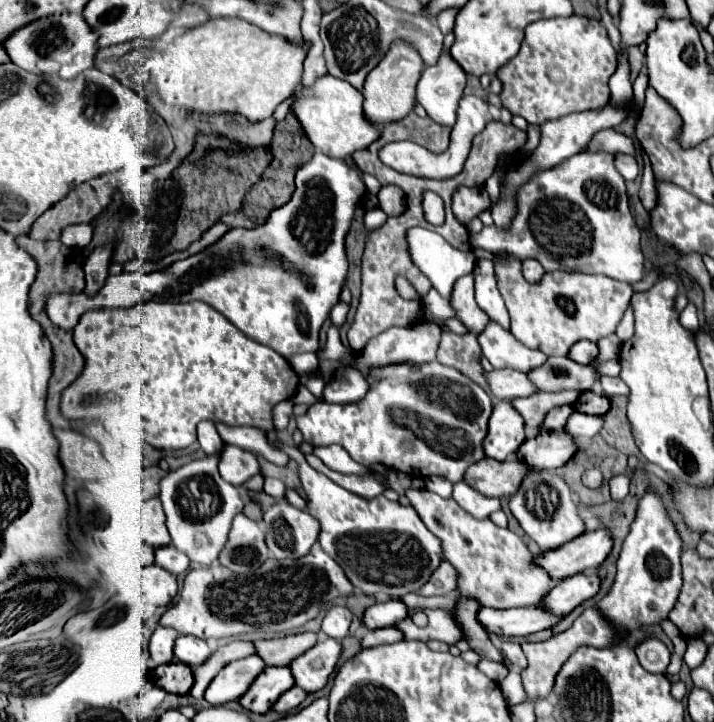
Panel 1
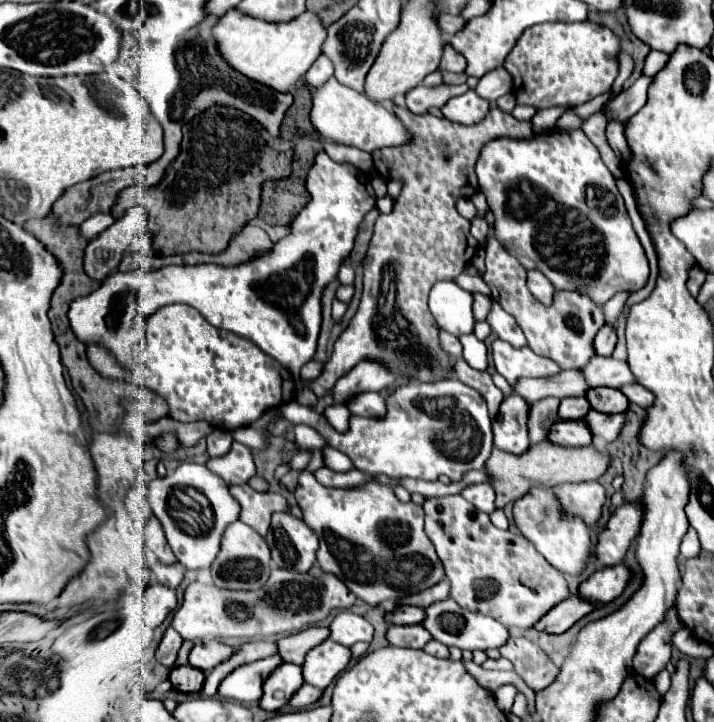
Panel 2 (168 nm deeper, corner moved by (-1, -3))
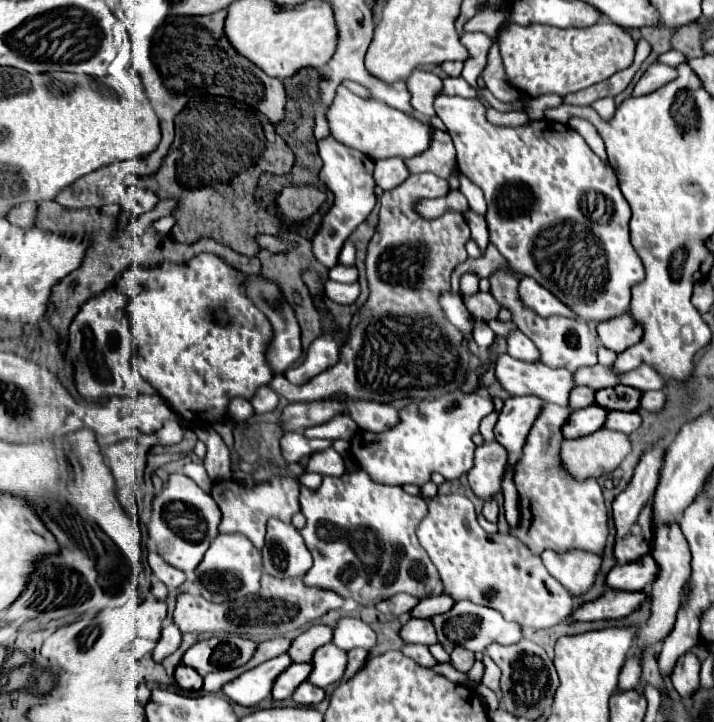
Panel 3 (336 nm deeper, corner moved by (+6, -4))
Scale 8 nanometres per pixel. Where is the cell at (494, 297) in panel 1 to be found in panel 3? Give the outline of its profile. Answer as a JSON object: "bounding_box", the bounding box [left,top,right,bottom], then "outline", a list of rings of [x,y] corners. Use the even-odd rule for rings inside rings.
{"bounding_box":[507,329,539,361],"outline":[[[513,329],[507,333],[507,353],[521,361],[537,361],[539,359],[537,347],[533,347],[533,343],[519,329]]]}

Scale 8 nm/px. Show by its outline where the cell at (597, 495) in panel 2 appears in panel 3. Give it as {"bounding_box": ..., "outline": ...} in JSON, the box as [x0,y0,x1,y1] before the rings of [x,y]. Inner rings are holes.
{"bounding_box":[511,403,607,555],"outline":[[[543,403],[541,415],[527,435],[521,463],[515,467],[521,521],[519,527],[511,531],[511,535],[517,535],[537,555],[545,549],[561,553],[569,547],[601,555],[607,539],[607,507],[601,487],[595,479],[587,479],[583,483],[569,479],[557,461],[559,443],[563,441],[561,425],[567,421],[567,417],[569,409],[555,403]]]}

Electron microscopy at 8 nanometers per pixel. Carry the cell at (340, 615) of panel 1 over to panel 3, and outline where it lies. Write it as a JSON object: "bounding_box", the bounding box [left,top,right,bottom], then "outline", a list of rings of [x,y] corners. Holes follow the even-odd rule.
{"bounding_box":[331,617,375,651],"outline":[[[343,617],[343,619],[339,619],[339,623],[337,623],[335,631],[333,631],[331,643],[337,645],[337,647],[341,647],[343,651],[349,651],[353,647],[371,649],[375,645],[375,633],[361,619]]]}

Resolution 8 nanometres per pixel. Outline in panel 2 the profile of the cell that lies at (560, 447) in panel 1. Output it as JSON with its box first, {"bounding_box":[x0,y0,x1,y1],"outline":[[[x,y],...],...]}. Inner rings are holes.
{"bounding_box":[548,418,592,446],"outline":[[[584,418],[558,420],[556,426],[552,426],[548,438],[560,446],[588,446],[588,444],[592,444],[592,432],[588,430],[588,422],[584,422]]]}

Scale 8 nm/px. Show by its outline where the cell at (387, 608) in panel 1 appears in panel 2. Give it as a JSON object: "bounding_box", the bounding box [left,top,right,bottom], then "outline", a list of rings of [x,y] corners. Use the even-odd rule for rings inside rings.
{"bounding_box":[402,606,424,624],"outline":[[[402,606],[402,624],[420,624],[424,620],[424,608]]]}

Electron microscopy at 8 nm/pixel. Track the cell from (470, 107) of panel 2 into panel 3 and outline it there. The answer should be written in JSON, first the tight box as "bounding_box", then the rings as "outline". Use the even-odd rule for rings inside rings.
{"bounding_box":[435,95,645,323],"outline":[[[439,95],[435,99],[435,113],[437,117],[445,123],[455,149],[457,149],[457,167],[463,175],[467,175],[475,185],[481,187],[485,201],[487,201],[487,213],[485,213],[485,221],[489,227],[489,241],[499,249],[499,253],[505,257],[505,261],[509,263],[511,269],[515,269],[521,275],[529,275],[533,279],[537,279],[537,283],[541,283],[545,289],[549,289],[553,295],[557,295],[565,305],[569,305],[579,319],[589,319],[593,323],[601,323],[607,319],[613,319],[617,315],[621,315],[629,301],[631,301],[631,289],[635,285],[639,285],[645,279],[645,267],[641,257],[637,255],[637,251],[633,249],[631,241],[629,241],[629,203],[625,203],[625,197],[619,191],[617,185],[617,177],[613,173],[611,167],[607,167],[593,151],[591,147],[585,143],[585,139],[571,129],[565,123],[559,121],[551,121],[551,119],[539,119],[539,121],[531,121],[523,127],[495,127],[491,123],[487,123],[485,119],[485,105],[475,97],[475,99],[465,99],[465,97],[449,97],[449,95]]]}

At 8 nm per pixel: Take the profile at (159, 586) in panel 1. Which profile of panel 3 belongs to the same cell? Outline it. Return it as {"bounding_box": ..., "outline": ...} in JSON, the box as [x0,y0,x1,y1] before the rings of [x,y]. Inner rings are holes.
{"bounding_box":[137,597,167,641],"outline":[[[149,597],[139,605],[139,611],[141,611],[141,615],[137,619],[137,633],[141,637],[157,641],[159,633],[161,633],[161,621],[167,615],[167,605],[163,601]]]}

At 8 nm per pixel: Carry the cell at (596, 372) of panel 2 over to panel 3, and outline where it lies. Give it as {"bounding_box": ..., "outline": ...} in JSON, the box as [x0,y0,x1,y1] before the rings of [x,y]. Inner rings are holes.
{"bounding_box":[619,367,663,391],"outline":[[[637,367],[629,373],[623,373],[619,377],[621,385],[629,385],[639,391],[649,391],[649,389],[663,389],[663,379],[651,369],[651,367]]]}

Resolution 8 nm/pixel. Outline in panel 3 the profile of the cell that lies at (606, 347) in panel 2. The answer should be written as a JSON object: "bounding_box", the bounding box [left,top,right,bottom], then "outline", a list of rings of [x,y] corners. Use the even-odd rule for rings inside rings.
{"bounding_box":[597,313,643,353],"outline":[[[627,313],[597,325],[599,341],[603,343],[603,347],[615,353],[625,351],[627,347],[635,345],[641,339],[641,333],[643,333],[641,327],[637,327],[637,323],[633,323],[633,319]]]}

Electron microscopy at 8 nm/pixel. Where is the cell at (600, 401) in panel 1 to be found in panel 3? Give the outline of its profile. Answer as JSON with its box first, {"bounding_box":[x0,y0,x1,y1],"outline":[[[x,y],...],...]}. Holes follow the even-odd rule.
{"bounding_box":[595,387,639,411],"outline":[[[605,387],[595,393],[595,405],[605,407],[607,411],[635,411],[639,407],[639,391],[633,387]]]}

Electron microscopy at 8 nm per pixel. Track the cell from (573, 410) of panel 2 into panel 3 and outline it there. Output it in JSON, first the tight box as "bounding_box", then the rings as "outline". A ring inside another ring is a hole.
{"bounding_box":[569,387,595,411],"outline":[[[575,387],[569,395],[569,409],[577,411],[577,409],[593,405],[593,395],[595,391],[589,391],[589,387]]]}

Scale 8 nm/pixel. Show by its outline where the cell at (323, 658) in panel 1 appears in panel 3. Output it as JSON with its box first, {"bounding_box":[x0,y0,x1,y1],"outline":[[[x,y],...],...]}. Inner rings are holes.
{"bounding_box":[307,643,347,687],"outline":[[[327,643],[325,647],[319,647],[313,653],[311,665],[313,665],[313,671],[307,677],[307,681],[317,687],[327,687],[343,677],[347,667],[347,655],[333,643]]]}

